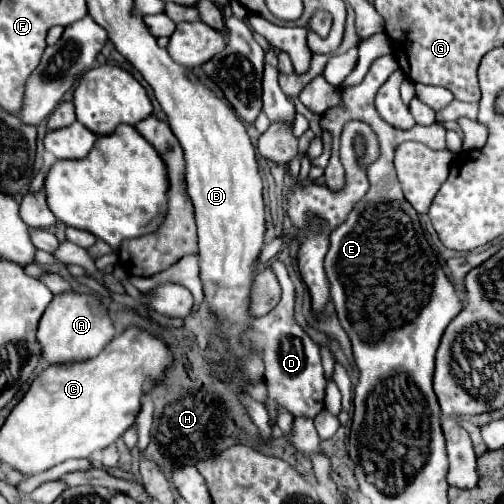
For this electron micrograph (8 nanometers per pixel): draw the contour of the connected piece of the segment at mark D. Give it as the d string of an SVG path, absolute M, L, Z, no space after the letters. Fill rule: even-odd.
M281 260L271 264L275 274L279 276L279 284L283 288L281 302L265 316L257 318L251 332L247 332L245 340L255 344L263 352L265 362L265 384L269 388L269 416L275 420L277 406L283 404L293 416L311 416L315 418L323 410L325 398L325 374L321 366L319 346L309 338L303 326L295 320L295 286L289 278L287 266Z

